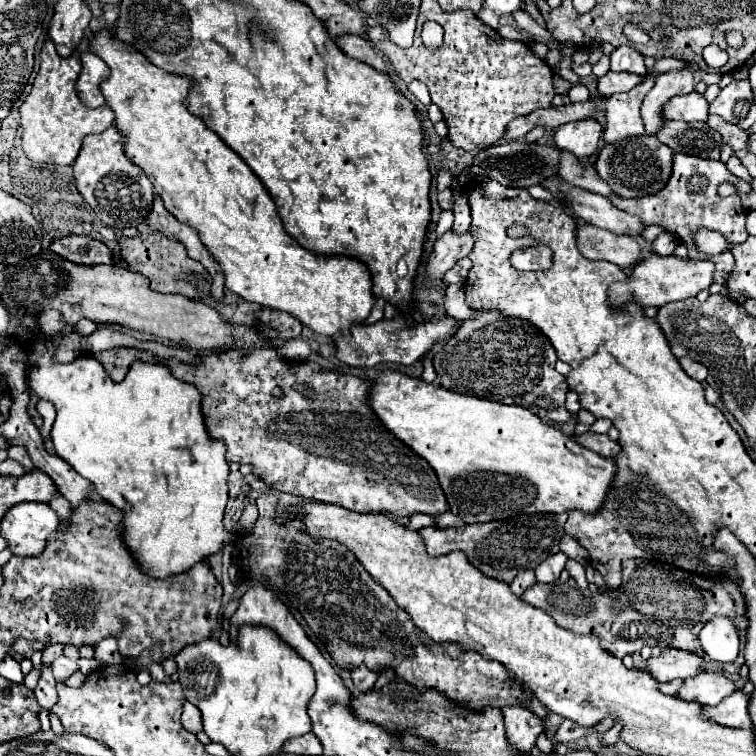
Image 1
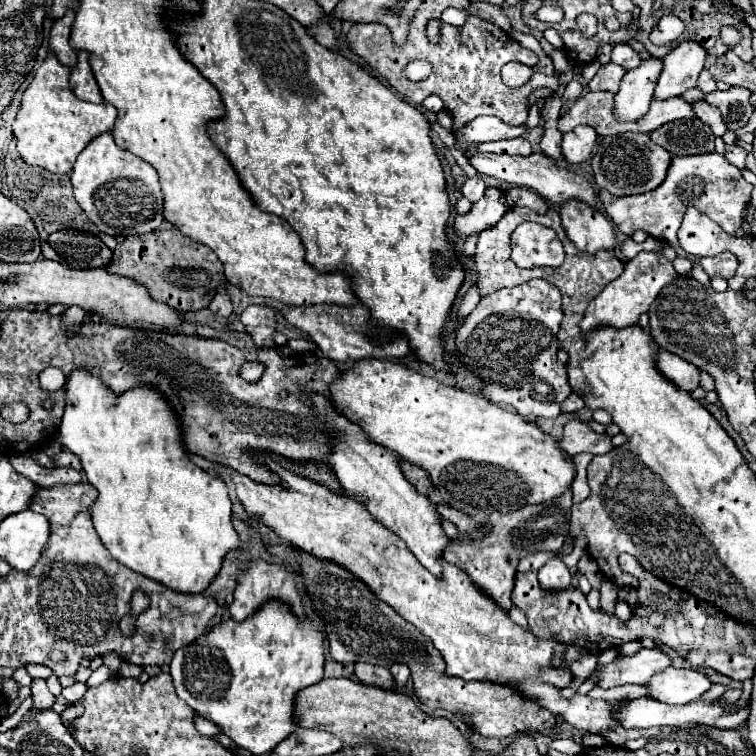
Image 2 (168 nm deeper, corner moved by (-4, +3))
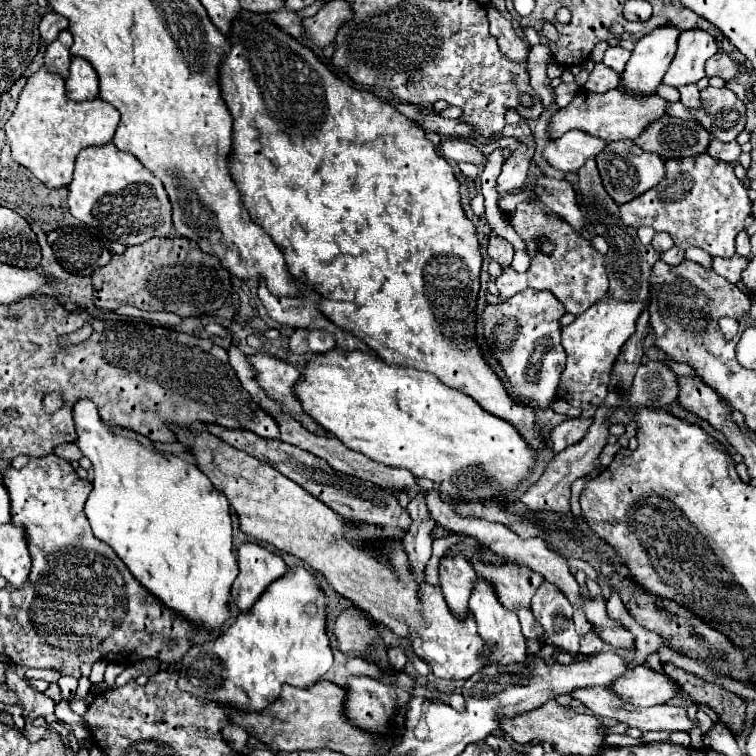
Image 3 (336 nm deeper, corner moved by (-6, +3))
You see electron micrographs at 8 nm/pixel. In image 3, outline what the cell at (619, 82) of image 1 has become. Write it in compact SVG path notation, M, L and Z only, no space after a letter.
M600 62L590 72L590 78L584 84L584 88L592 90L592 92L598 92L598 94L604 94L604 92L608 92L612 88L618 88L618 82L620 82L620 74Z

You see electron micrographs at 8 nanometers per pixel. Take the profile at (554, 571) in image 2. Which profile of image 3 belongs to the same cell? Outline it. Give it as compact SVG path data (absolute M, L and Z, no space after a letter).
M542 582L532 598L532 610L536 620L544 626L544 630L548 630L540 644L554 644L572 654L580 652L580 636L576 634L572 622L574 608L564 592L560 592L560 588L550 582Z

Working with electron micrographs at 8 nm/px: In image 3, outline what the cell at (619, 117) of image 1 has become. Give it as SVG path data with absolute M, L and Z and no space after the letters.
M664 26L636 42L632 58L622 72L624 88L628 92L636 96L656 94L656 88L662 84L662 76L674 58L678 34L676 28Z

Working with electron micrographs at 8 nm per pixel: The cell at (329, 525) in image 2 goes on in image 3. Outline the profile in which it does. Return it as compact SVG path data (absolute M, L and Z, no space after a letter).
M172 426L172 430L176 432L178 442L188 446L198 458L198 468L210 478L214 488L228 496L230 506L238 514L242 532L304 560L320 572L340 596L352 600L376 622L386 624L394 634L408 638L414 652L430 664L434 676L446 680L468 680L490 664L488 656L484 656L488 644L476 632L474 614L468 614L464 620L456 618L438 586L426 580L414 580L400 538L352 544L346 538L348 530L356 530L350 520L274 470L268 462L228 446L210 432L192 432L190 428L176 426Z

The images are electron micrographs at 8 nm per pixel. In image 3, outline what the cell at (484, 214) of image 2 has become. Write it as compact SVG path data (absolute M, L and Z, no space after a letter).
M518 124L512 136L518 138L520 142L524 142L524 148L516 150L512 156L508 156L504 160L502 172L496 180L496 192L498 194L517 192L522 188L532 154L534 154L534 136L532 136L532 130L528 124Z

